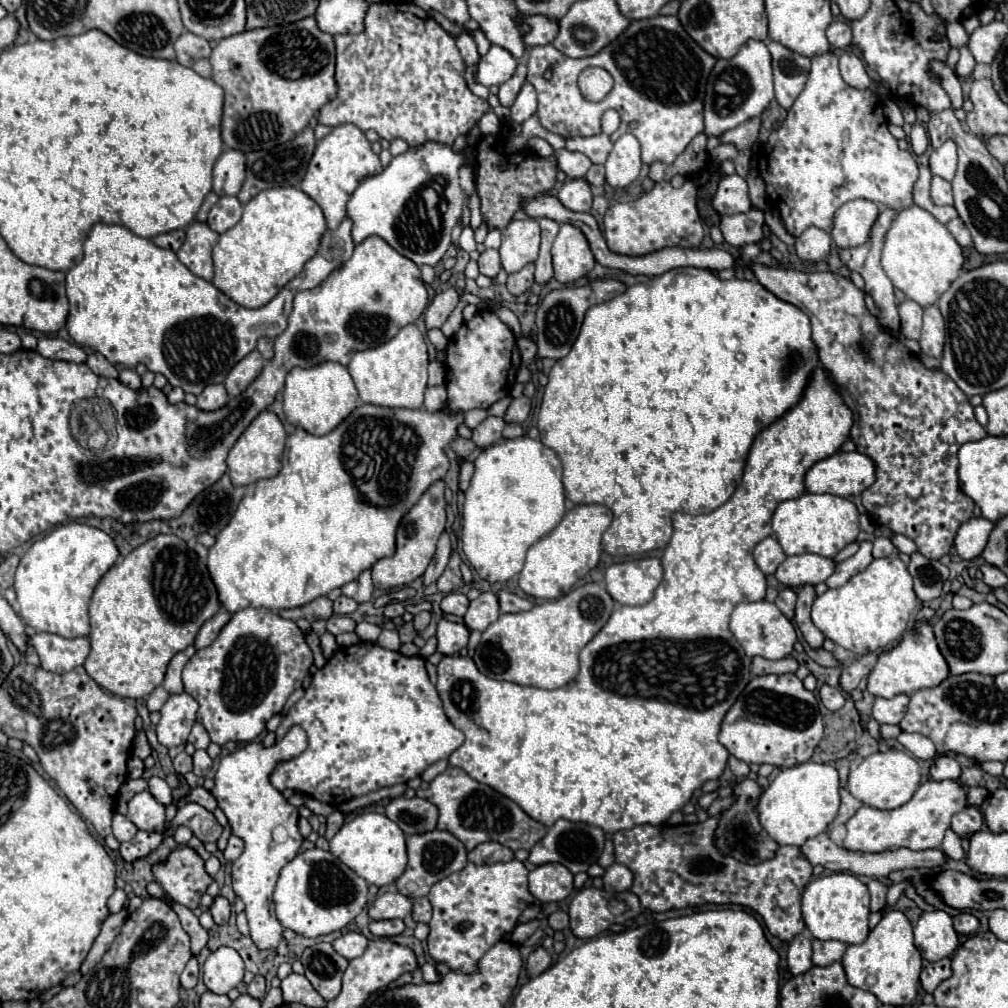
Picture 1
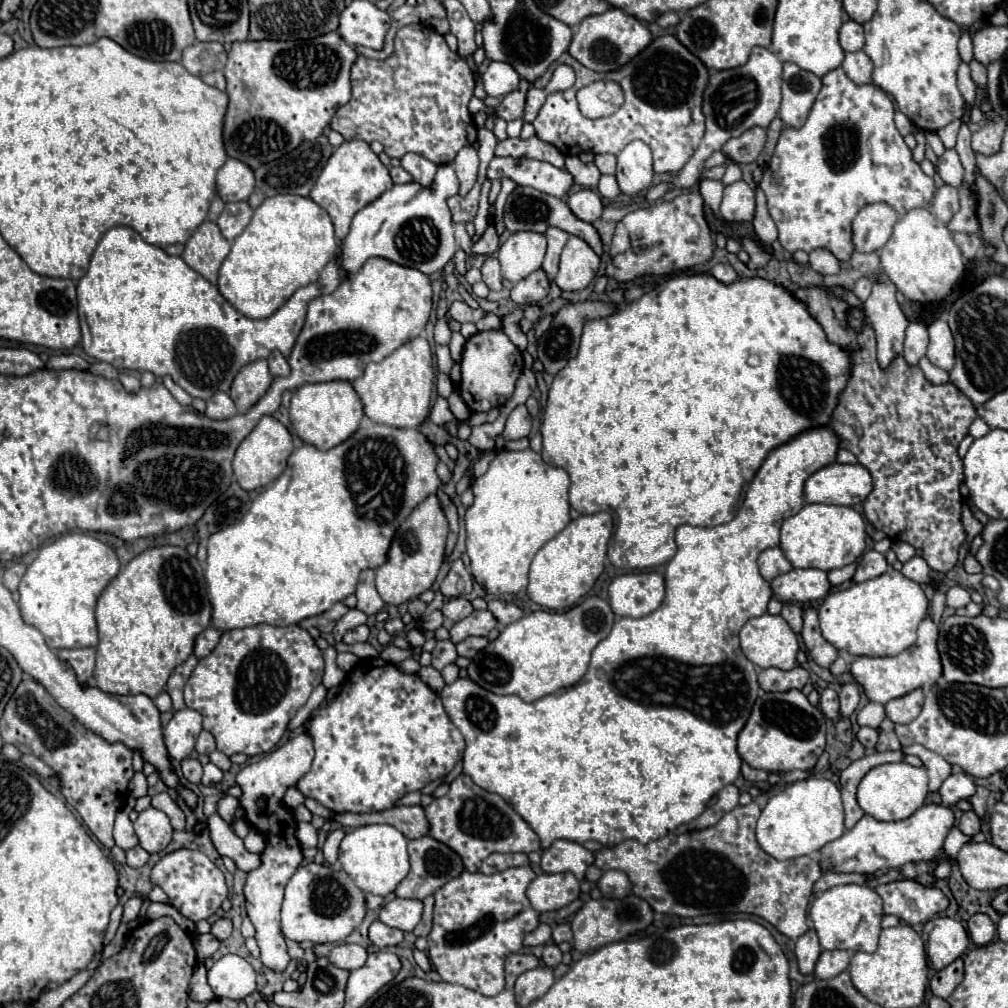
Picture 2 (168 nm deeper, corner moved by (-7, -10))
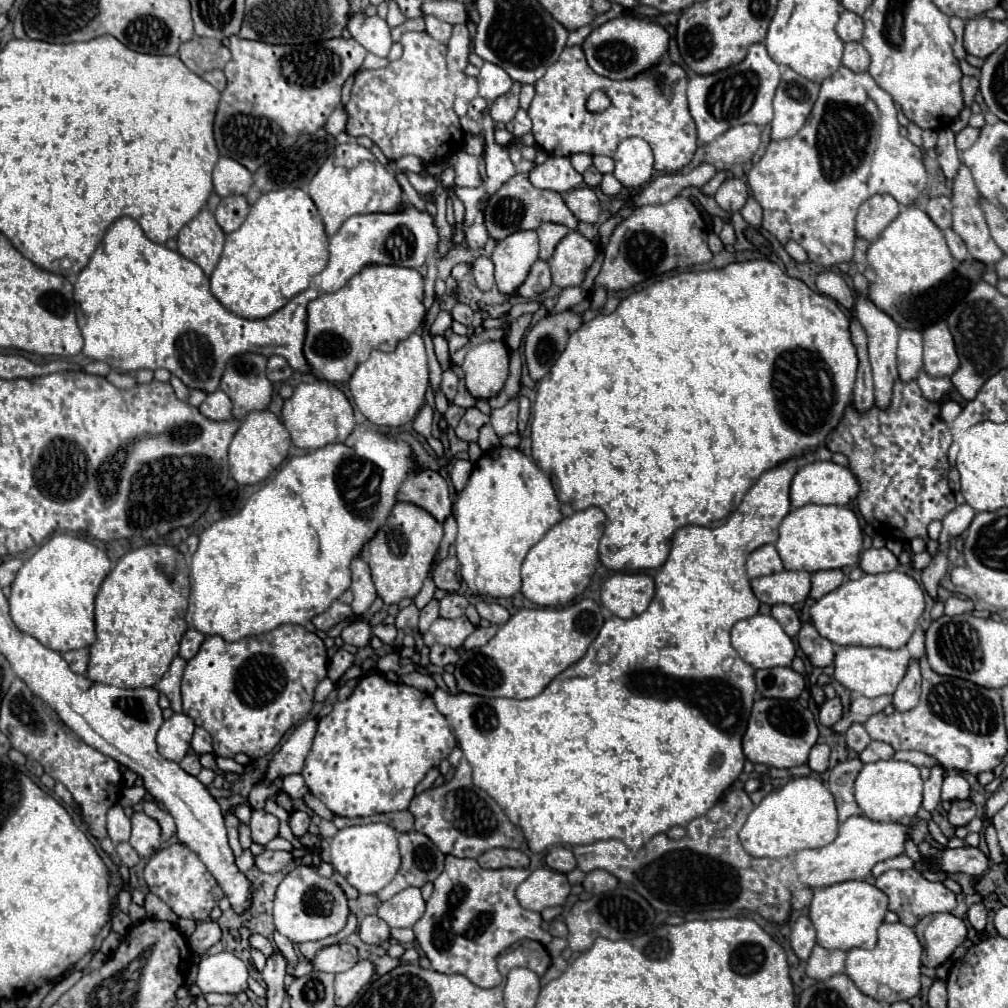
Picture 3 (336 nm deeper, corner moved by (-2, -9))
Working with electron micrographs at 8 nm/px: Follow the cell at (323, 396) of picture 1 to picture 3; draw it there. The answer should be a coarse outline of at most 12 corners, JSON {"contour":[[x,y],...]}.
{"contour":[[303,382],[285,400],[297,448],[345,442],[353,406],[329,382]]}

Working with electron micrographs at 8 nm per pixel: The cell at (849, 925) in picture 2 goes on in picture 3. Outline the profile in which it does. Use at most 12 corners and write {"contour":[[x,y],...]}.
{"contour":[[865,880],[817,888],[817,944],[873,948],[887,896]]}

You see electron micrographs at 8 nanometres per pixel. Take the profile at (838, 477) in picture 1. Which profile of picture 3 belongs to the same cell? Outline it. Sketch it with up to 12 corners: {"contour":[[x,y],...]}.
{"contour":[[811,462],[791,482],[791,506],[847,506],[857,476],[835,462]]}

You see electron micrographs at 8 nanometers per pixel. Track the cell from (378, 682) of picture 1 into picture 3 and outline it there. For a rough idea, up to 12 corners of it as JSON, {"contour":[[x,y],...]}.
{"contour":[[379,670],[319,720],[301,774],[333,814],[409,806],[455,746]]}

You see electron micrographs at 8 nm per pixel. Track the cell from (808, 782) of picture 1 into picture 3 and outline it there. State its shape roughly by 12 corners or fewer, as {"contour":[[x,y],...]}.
{"contour":[[813,776],[767,794],[739,832],[755,858],[837,838],[833,794]]}

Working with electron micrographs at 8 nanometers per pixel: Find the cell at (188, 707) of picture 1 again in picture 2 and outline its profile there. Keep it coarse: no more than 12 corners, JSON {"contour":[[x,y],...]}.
{"contour":[[176,711],[164,729],[170,757],[186,759],[194,751],[202,715]]}

